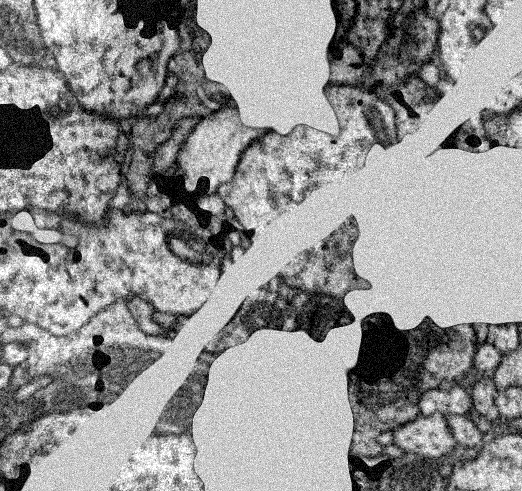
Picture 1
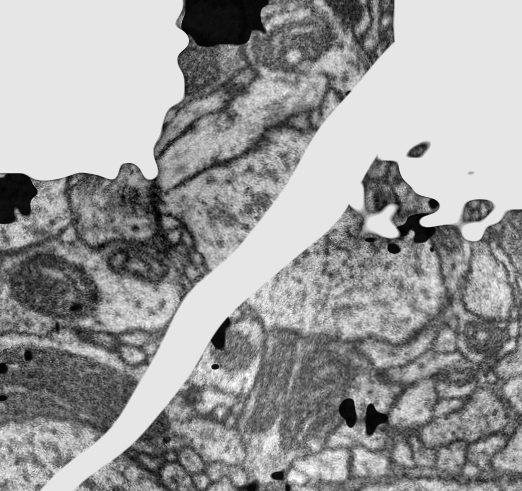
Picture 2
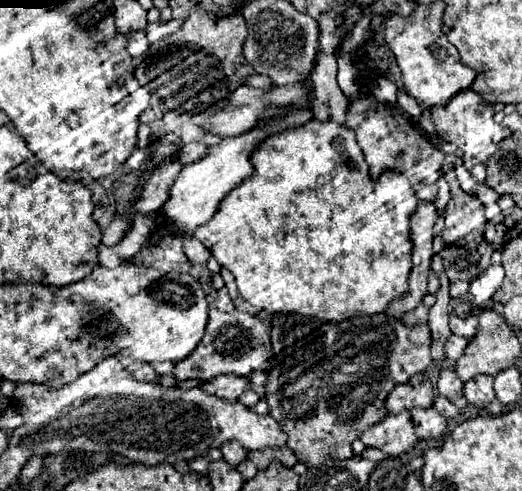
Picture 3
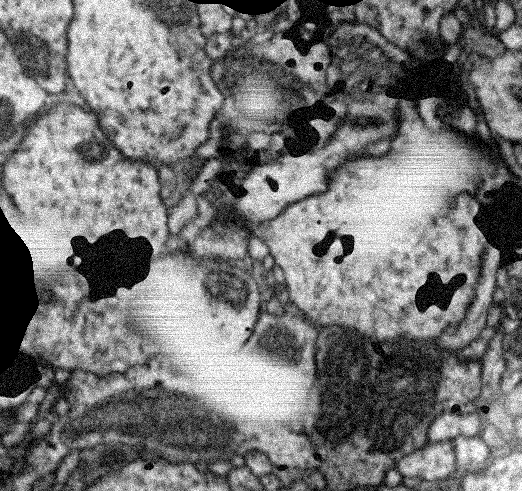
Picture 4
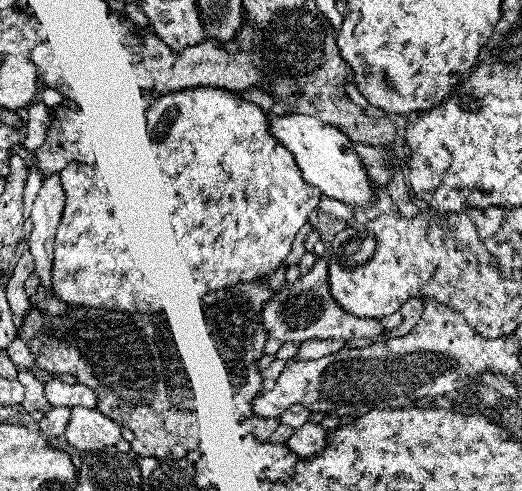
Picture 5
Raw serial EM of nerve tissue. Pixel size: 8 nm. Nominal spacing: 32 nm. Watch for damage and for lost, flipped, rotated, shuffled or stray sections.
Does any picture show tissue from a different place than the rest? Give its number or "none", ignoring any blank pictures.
none

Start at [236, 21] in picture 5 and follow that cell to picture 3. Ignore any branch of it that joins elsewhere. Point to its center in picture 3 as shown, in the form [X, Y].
[284, 45]

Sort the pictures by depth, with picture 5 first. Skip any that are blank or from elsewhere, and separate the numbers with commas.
5, 1, 3, 4, 2

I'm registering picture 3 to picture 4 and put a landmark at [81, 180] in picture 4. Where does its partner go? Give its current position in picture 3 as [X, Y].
[12, 206]

